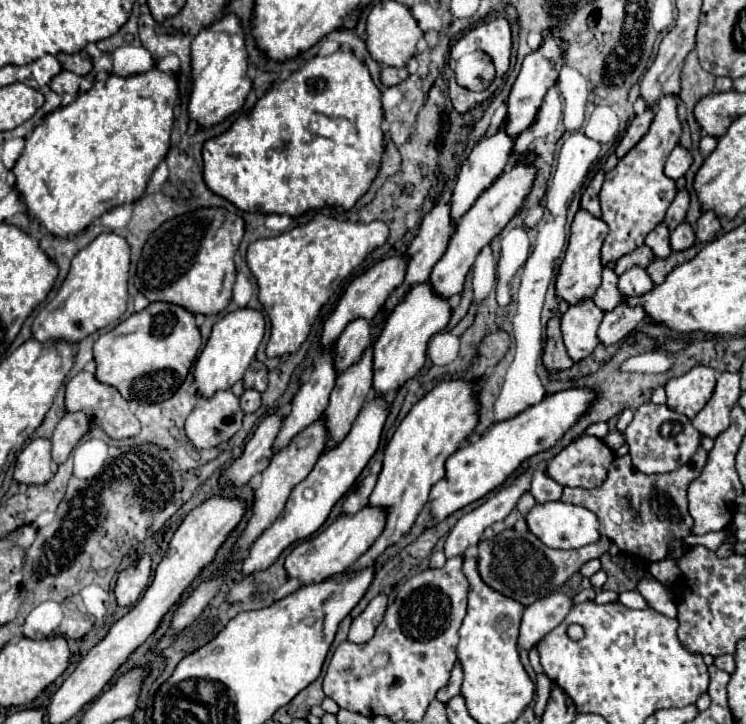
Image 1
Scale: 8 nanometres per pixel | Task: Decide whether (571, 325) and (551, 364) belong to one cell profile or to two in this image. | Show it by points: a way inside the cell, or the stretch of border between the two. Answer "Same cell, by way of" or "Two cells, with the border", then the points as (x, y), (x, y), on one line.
Two cells, with the border (560, 316), (561, 331), (564, 339), (564, 344), (566, 345), (566, 350), (568, 351), (570, 358), (572, 358), (572, 360), (575, 363)

